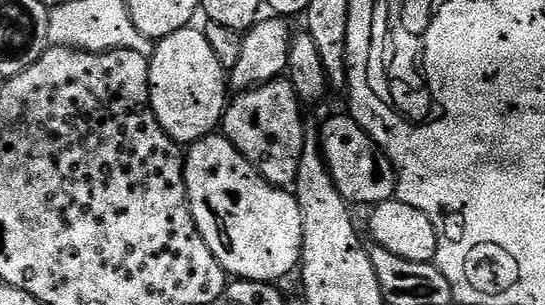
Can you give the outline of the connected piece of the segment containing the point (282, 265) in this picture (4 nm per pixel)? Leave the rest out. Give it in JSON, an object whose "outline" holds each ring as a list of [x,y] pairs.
{"outline":[[[222,134],[204,136],[187,149],[184,161],[184,185],[188,191],[188,205],[192,211],[196,228],[202,234],[206,246],[210,246],[214,258],[218,258],[218,262],[229,277],[242,280],[257,280],[258,282],[280,282],[283,276],[288,276],[291,272],[293,275],[297,271],[300,253],[302,252],[302,214],[298,210],[298,202],[295,195],[291,191],[275,187],[269,184],[267,180],[262,179],[256,167],[225,136]]]}

